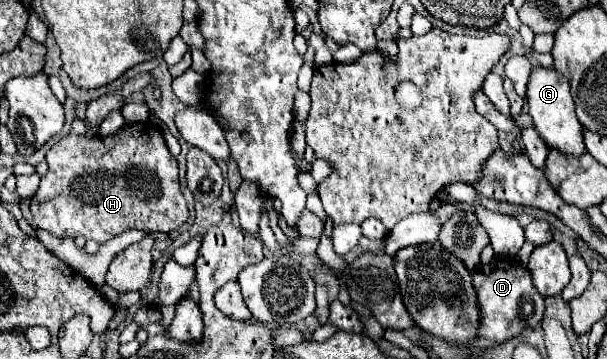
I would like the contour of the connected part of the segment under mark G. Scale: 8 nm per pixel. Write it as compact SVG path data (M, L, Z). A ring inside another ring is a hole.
M534 68L530 82L528 82L528 114L534 122L536 132L540 134L542 142L548 148L558 150L564 156L582 156L586 152L584 146L584 128L580 128L580 122L574 112L574 100L570 96L570 84L564 76L560 76L552 68Z

